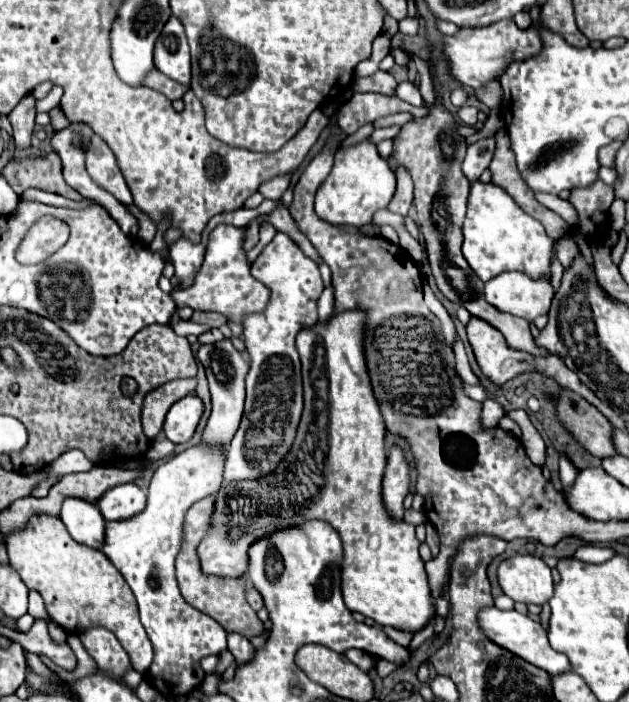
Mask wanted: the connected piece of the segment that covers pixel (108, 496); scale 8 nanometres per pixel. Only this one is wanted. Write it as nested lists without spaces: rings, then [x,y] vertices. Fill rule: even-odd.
[[[134,483],[110,487],[100,499],[98,509],[104,515],[106,521],[114,519],[128,519],[130,515],[136,515],[146,505],[146,493],[136,487]]]

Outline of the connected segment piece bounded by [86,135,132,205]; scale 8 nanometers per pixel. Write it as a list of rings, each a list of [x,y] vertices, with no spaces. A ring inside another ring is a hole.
[[[92,135],[86,147],[86,171],[90,177],[106,191],[110,191],[120,203],[132,205],[132,193],[122,177],[122,171],[116,165],[116,157],[98,135]]]

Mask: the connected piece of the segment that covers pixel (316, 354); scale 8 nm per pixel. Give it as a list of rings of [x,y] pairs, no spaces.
[[[346,311],[342,315],[334,313],[326,325],[316,323],[314,329],[304,329],[298,335],[296,347],[302,361],[304,411],[296,429],[296,439],[272,475],[236,483],[224,481],[220,485],[214,499],[214,515],[210,519],[210,527],[198,545],[198,559],[204,575],[236,579],[246,573],[248,547],[258,541],[258,537],[264,537],[276,529],[298,527],[310,519],[326,521],[338,531],[342,539],[342,597],[346,607],[374,619],[382,627],[390,625],[416,633],[434,615],[434,605],[430,603],[430,587],[424,561],[418,555],[420,541],[414,535],[414,525],[392,519],[382,501],[386,427],[382,423],[374,393],[370,391],[366,361],[362,359],[360,331],[364,317],[366,315],[362,315],[362,311]]]

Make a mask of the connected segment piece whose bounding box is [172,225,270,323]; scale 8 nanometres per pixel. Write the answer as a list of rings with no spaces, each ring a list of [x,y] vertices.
[[[216,225],[208,235],[206,259],[196,275],[196,281],[188,289],[174,289],[172,299],[178,307],[194,307],[196,311],[216,311],[228,317],[228,321],[242,323],[244,315],[258,313],[266,307],[270,289],[250,275],[246,251],[242,249],[244,229],[232,225]]]

